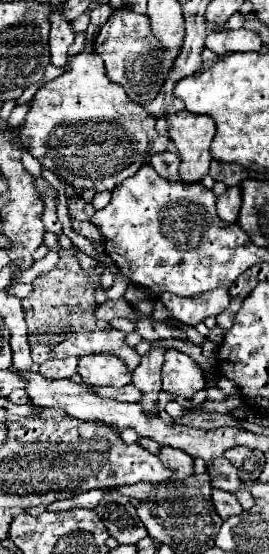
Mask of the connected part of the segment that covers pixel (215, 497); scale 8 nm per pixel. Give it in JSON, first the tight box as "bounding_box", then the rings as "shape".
{"bounding_box":[212,489,242,519],"shape":[[[212,489],[212,503],[214,503],[214,507],[216,507],[216,513],[218,513],[222,519],[228,519],[228,517],[232,517],[232,515],[242,513],[242,507],[240,507],[238,499],[234,497],[234,493],[220,491],[220,489]]]}

